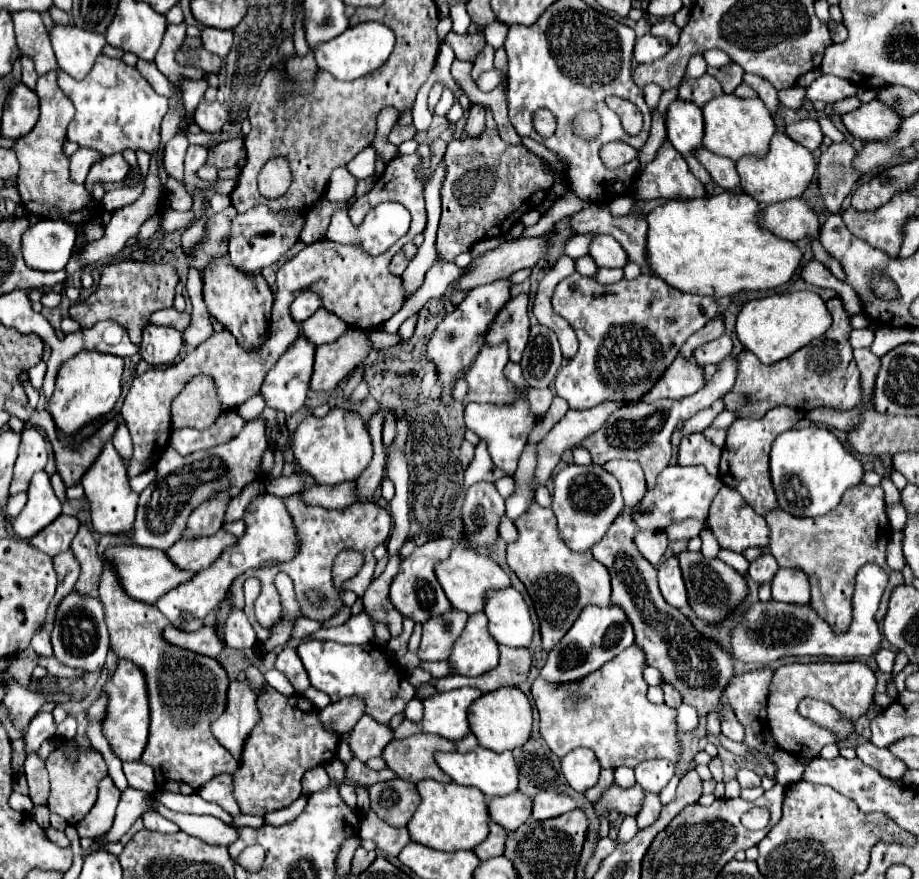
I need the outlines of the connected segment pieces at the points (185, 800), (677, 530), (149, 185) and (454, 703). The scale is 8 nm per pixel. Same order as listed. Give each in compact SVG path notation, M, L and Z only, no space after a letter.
M156 791L154 797L158 801L162 801L168 809L172 811L184 811L184 813L190 813L190 811L198 811L198 813L208 813L208 815L214 815L218 819L222 819L224 823L232 823L232 815L228 815L226 811L222 811L216 803L208 803L204 799L200 799L200 795L192 793L192 795L176 795L172 791Z
M684 519L684 521L678 521L678 523L670 523L664 531L668 533L668 539L670 541L678 541L678 539L692 539L700 533L700 527L704 527L702 521L698 519Z
M154 157L154 159L150 161L150 171L148 171L148 175L146 175L146 183L144 183L144 193L142 193L142 197L140 197L138 201L134 201L132 205L126 205L126 207L114 211L110 223L104 227L102 239L86 243L78 253L72 255L72 259L70 259L68 265L66 265L66 273L68 273L68 275L72 275L74 271L80 271L80 269L84 269L84 267L88 267L88 265L94 265L94 263L98 263L98 261L106 261L106 259L114 257L114 255L126 245L126 241L138 233L140 225L142 225L148 217L154 215L154 211L158 209L158 203L156 203L156 201L158 201L158 191L160 191L160 187L158 187L158 173L156 173L156 167L154 167L156 163L158 163L158 159Z
M462 687L462 689L454 689L454 691L446 691L446 693L436 693L430 695L426 699L422 699L424 705L424 717L416 723L412 723L410 719L404 717L404 721L400 723L400 727L394 731L394 739L406 739L410 735L418 735L418 733L434 733L440 737L446 737L450 741L460 741L470 733L468 727L468 707L480 699L484 693L476 687Z

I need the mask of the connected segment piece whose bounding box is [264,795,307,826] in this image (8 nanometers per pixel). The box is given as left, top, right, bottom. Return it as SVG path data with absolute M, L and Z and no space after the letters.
M302 795L288 807L267 813L264 816L265 824L272 826L281 826L297 818L304 810L307 804L307 797Z

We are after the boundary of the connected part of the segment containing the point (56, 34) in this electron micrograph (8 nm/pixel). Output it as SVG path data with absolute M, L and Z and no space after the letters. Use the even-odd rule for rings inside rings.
M54 23L50 31L50 43L60 69L74 79L84 79L90 73L94 59L102 53L106 39L100 33L84 31L76 25Z

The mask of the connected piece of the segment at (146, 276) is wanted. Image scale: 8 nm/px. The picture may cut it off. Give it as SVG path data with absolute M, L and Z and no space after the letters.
M122 261L116 265L108 265L102 271L100 287L86 301L80 301L70 307L70 317L78 321L82 327L94 327L102 319L112 319L126 327L130 340L139 345L142 331L148 325L148 317L158 309L172 307L174 291L178 285L178 273L170 265L162 265L156 261Z

